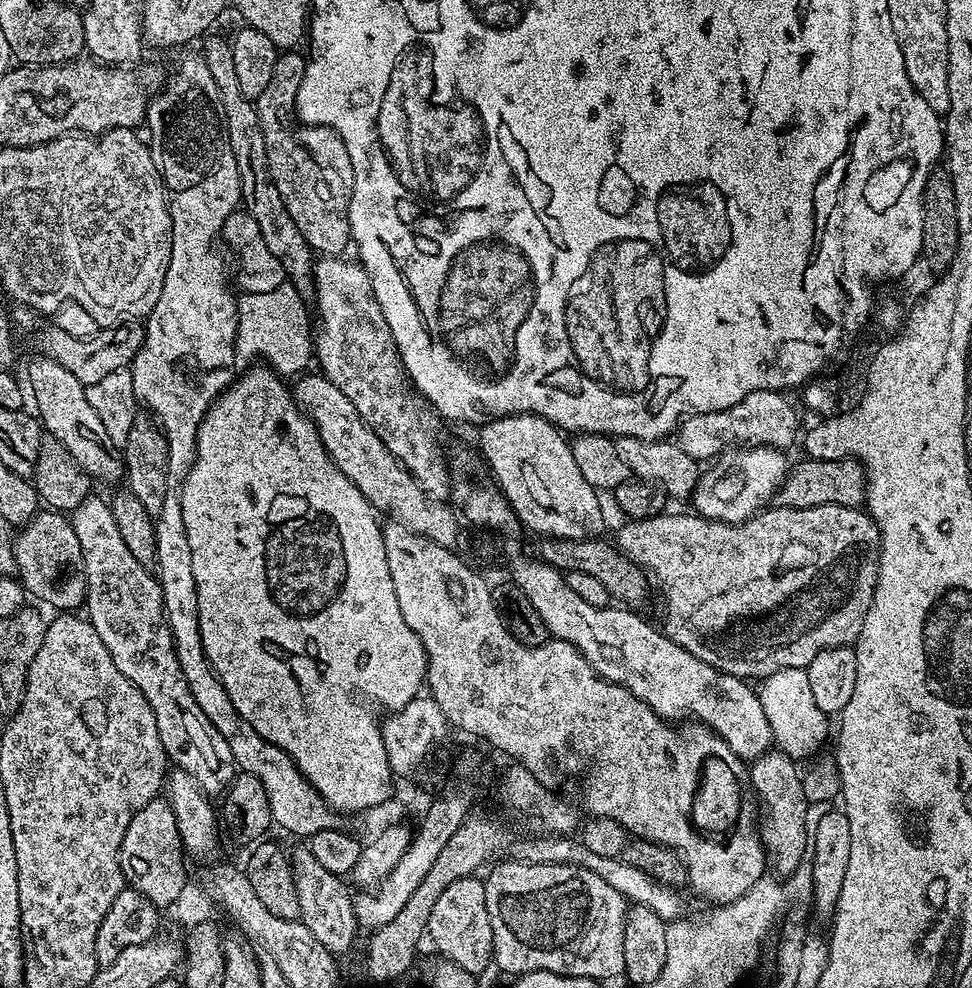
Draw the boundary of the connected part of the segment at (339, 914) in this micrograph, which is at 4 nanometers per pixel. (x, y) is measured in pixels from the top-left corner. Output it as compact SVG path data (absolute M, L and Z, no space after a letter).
M300 846L296 853L291 853L290 863L294 886L298 890L298 918L304 923L306 930L310 930L310 934L314 934L314 938L318 938L318 942L322 942L322 946L326 946L326 950L334 954L350 951L356 940L358 925L353 906L354 896L352 892L348 893L349 885L341 877L330 874L330 870L323 868L307 846Z

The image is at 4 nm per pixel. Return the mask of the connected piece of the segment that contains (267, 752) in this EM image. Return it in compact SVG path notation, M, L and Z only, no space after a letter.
M170 498L162 506L160 515L154 524L154 553L156 552L156 568L154 575L160 583L164 617L170 626L170 634L174 642L174 650L178 654L178 666L182 666L182 678L186 678L186 686L190 686L190 694L194 694L194 702L202 709L202 714L210 718L214 730L226 738L226 746L230 746L230 754L234 754L234 762L240 772L249 772L262 786L266 786L266 798L270 802L272 823L278 829L285 828L292 836L307 838L318 834L323 828L341 827L341 817L318 794L318 790L302 773L296 769L296 763L278 746L266 742L238 710L234 710L234 702L230 702L230 694L226 694L226 686L216 677L212 663L206 658L206 650L202 646L202 630L198 626L198 590L194 586L194 565L190 558L190 542L186 542L186 524L182 522L180 501Z

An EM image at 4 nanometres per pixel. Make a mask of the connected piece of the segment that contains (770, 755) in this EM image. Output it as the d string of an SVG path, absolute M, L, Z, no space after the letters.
M769 750L763 752L750 764L750 788L756 791L760 804L764 807L764 832L762 839L766 860L772 864L775 875L783 878L791 875L796 868L805 863L810 852L810 805L803 789L803 775L797 761L784 752Z

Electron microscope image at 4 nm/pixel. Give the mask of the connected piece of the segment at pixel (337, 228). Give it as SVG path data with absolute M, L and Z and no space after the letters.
M284 50L274 62L274 70L266 90L255 100L258 122L262 122L262 138L266 138L266 158L268 169L272 175L274 186L278 186L278 194L282 194L282 202L286 202L286 210L290 210L290 218L294 218L294 226L306 238L313 253L321 257L340 256L352 244L352 231L348 221L348 207L354 186L354 166L350 166L350 154L342 142L342 138L333 128L325 128L323 124L301 126L296 115L296 99L302 86L302 74L306 63L299 51Z

